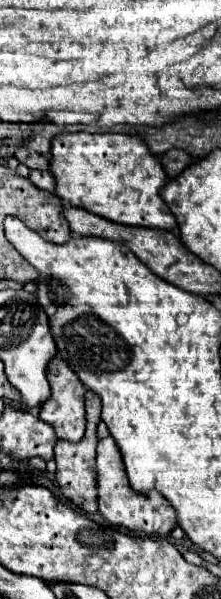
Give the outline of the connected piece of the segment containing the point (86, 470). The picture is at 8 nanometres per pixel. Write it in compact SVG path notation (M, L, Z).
M87 392L85 394L85 408L89 412L89 424L87 424L87 432L79 442L63 442L59 440L55 446L55 462L57 462L57 484L61 488L61 492L79 508L83 508L85 512L93 514L97 512L97 468L95 468L95 448L97 448L97 424L99 424L99 416L101 416L101 400L95 392Z

